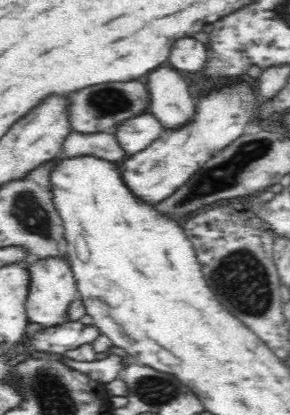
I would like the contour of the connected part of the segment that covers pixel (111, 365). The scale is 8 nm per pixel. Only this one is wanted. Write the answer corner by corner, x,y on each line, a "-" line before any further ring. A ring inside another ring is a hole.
110,354
100,356
94,362
78,362
68,359
64,355
60,356
60,360
68,367
85,373
90,379
103,384
116,379
119,372
125,367
125,357

